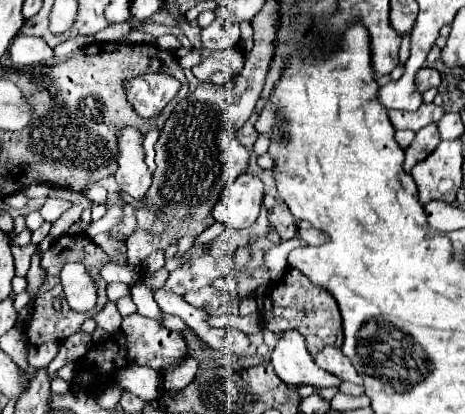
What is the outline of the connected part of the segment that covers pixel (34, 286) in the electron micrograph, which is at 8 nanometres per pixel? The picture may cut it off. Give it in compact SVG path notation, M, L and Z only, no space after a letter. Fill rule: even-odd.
M40 249L32 255L32 265L30 265L30 271L28 271L28 275L26 275L26 281L28 281L26 291L30 293L30 299L34 301L40 285L46 281L46 271L44 271L42 265L40 265Z

